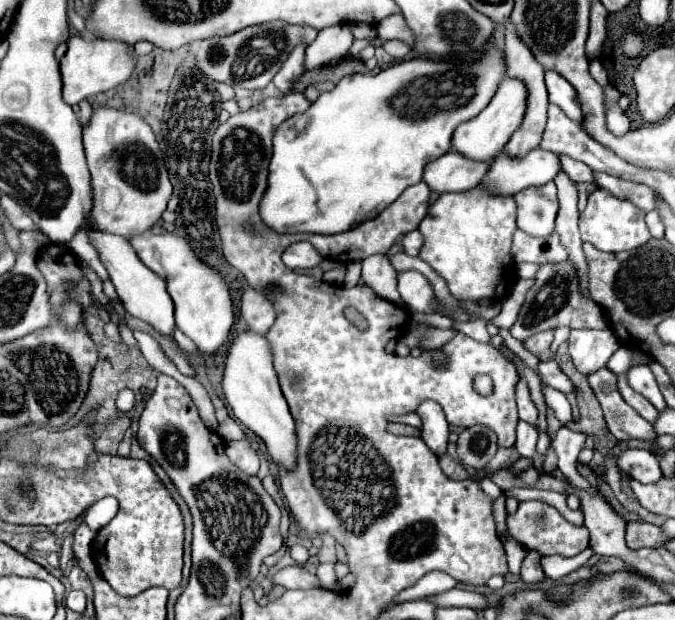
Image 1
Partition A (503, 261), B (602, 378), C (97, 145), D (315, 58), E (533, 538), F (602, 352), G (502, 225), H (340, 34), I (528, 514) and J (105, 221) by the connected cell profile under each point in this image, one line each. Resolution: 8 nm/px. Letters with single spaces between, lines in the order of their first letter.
A G
B
C J
D H
E I
F

